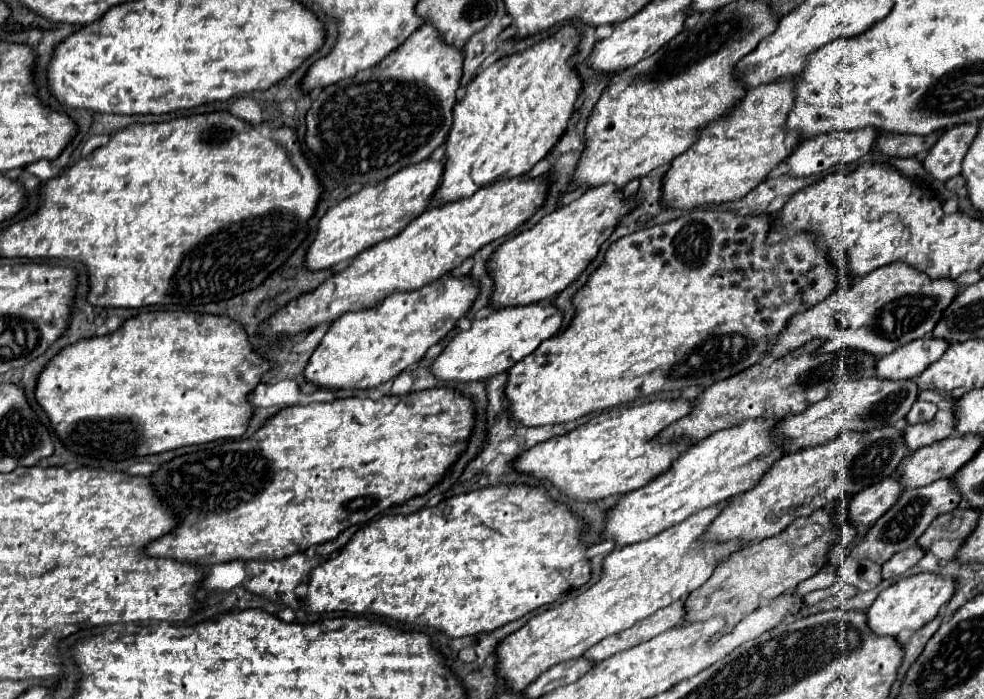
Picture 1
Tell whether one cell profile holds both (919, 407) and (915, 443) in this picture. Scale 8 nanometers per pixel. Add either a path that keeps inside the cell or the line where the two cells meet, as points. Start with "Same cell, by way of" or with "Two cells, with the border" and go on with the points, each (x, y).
Two cells, with the border (909, 424), (915, 425), (918, 423), (927, 423), (928, 421), (931, 421), (935, 417), (935, 414), (939, 411), (940, 406)

